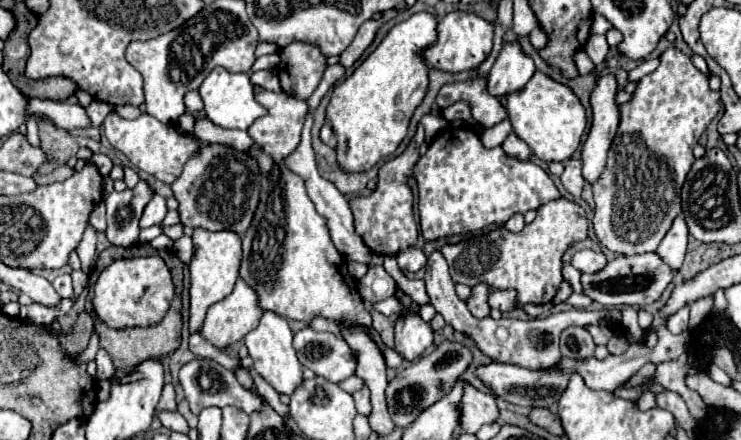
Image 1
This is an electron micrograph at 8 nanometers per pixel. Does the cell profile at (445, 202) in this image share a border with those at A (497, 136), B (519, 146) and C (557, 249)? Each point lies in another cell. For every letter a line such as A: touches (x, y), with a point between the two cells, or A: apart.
A: touches (485, 145)
B: touches (513, 156)
C: touches (547, 202)

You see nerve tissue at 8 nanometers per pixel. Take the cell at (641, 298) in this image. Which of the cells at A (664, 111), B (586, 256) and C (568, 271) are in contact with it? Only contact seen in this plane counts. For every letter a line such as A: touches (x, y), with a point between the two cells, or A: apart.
A: touches (636, 254)
B: touches (597, 271)
C: touches (581, 284)

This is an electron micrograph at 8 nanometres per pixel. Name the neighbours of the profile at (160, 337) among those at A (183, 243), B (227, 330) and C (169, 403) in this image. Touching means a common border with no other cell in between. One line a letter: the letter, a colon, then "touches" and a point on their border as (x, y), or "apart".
A: touches (177, 256)
B: apart
C: apart

